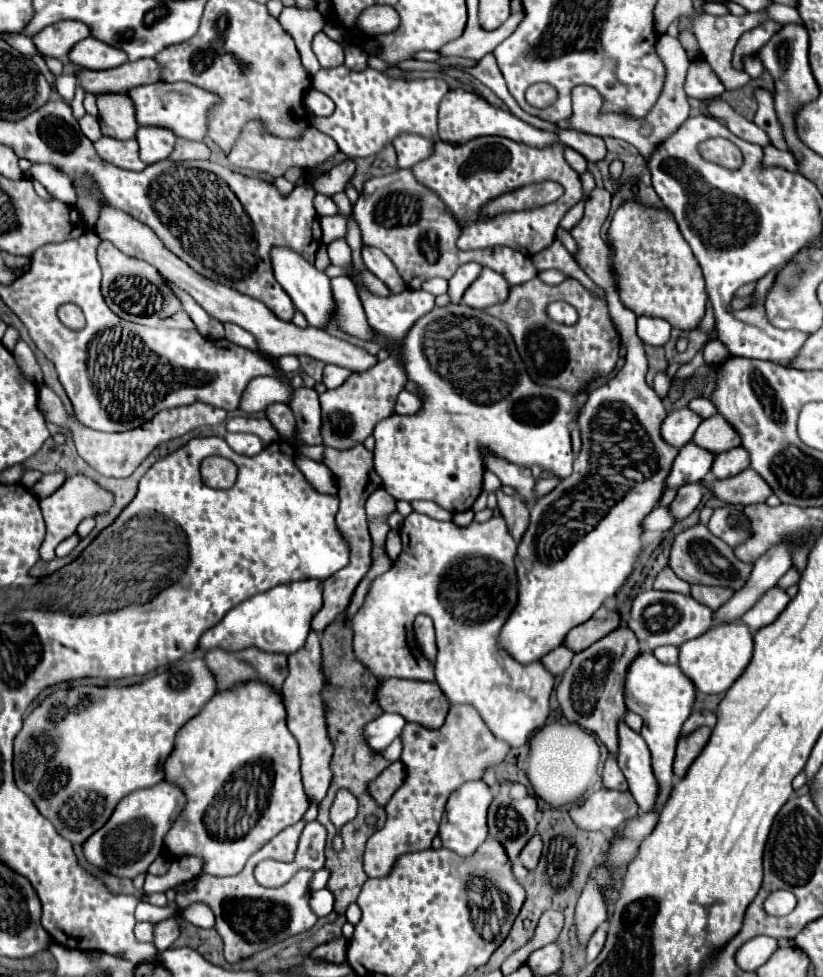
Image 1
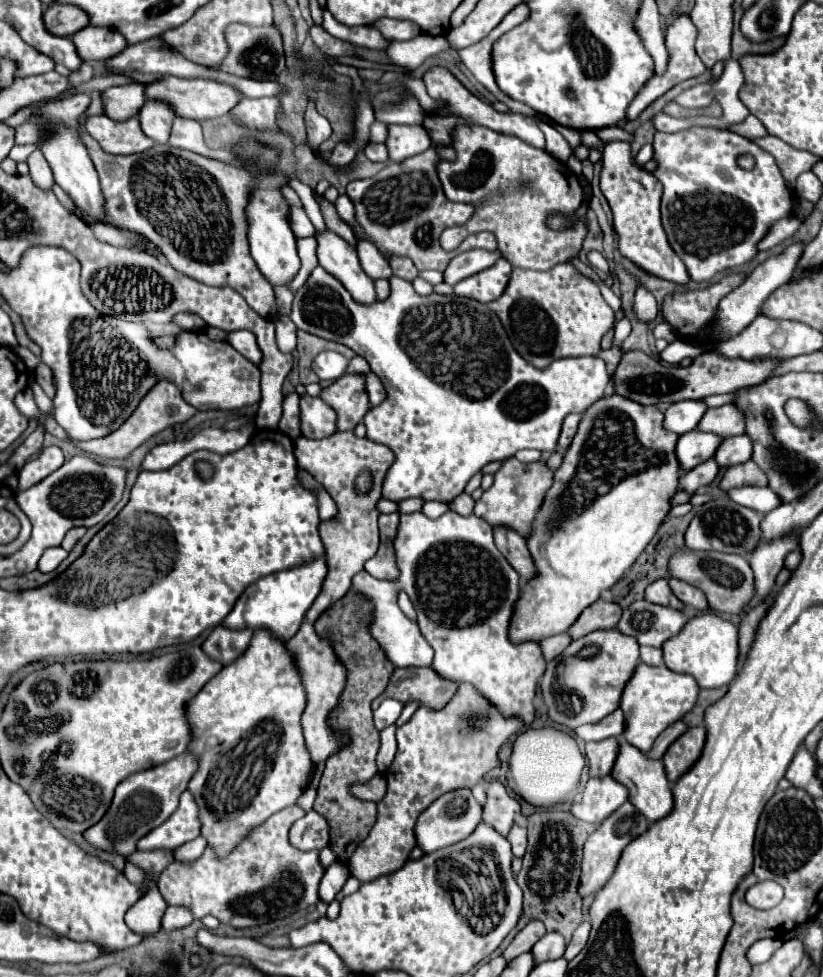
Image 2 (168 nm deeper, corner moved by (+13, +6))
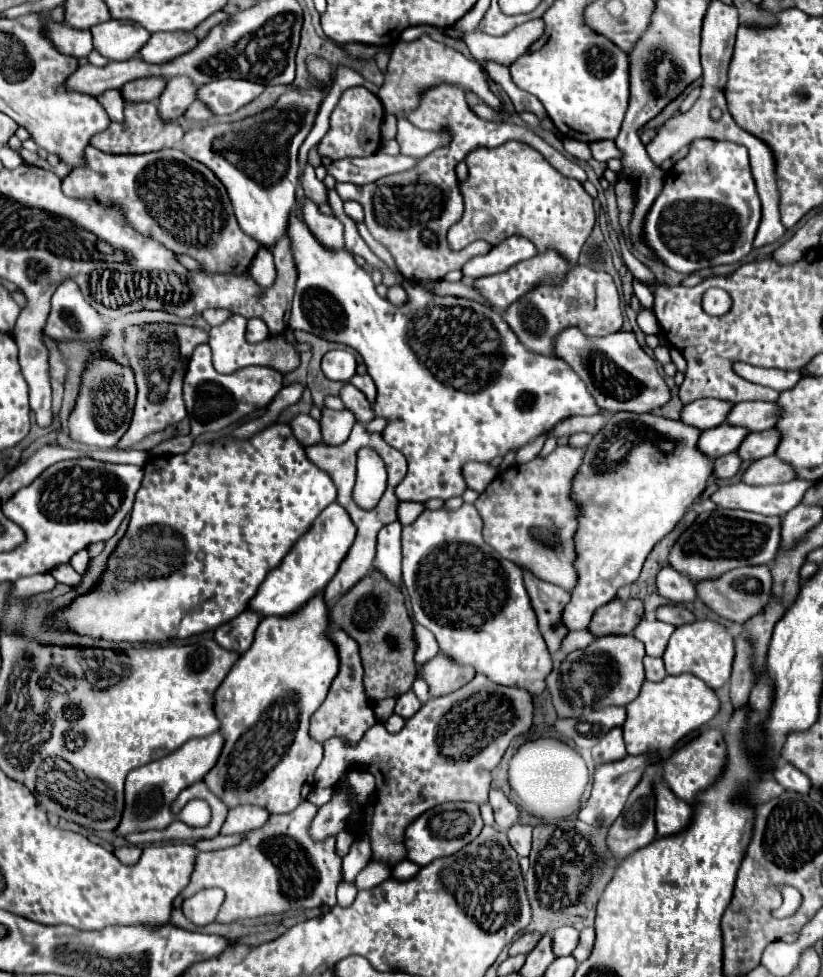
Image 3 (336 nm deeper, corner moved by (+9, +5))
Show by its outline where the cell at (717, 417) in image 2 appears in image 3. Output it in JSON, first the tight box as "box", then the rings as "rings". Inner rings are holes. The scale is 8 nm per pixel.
{"box":[728,401,780,431],"rings":[[[748,401],[748,403],[736,403],[732,407],[732,413],[728,415],[728,423],[746,427],[748,431],[764,431],[772,429],[780,419],[780,409],[776,403],[764,403],[764,401]]]}

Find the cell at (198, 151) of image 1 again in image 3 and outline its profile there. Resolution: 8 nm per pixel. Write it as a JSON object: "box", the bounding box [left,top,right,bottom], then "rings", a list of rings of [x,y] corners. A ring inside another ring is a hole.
{"box":[184,99,214,121],"rings":[[[198,99],[188,107],[188,111],[184,115],[188,119],[192,119],[192,121],[208,121],[210,117],[214,117],[214,113],[202,101],[198,101]]]}

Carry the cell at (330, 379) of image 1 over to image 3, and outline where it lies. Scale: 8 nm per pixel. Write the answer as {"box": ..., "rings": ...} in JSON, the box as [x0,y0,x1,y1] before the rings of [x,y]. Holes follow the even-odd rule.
{"box":[322,351,356,383],"rings":[[[328,351],[322,359],[322,371],[332,381],[348,383],[356,373],[356,357],[348,351]]]}

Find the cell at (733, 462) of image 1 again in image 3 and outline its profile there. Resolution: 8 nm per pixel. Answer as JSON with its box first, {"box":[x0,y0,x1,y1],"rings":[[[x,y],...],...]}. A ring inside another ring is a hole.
{"box":[738,429,782,461],"rings":[[[768,429],[768,431],[760,431],[760,433],[750,433],[742,447],[738,449],[740,459],[742,461],[756,461],[762,459],[766,455],[774,455],[778,445],[782,441],[782,435],[778,429]]]}

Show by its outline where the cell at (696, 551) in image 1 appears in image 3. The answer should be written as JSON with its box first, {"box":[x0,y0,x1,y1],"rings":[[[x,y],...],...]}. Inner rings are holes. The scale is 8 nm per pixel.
{"box":[696,567,772,623],"rings":[[[738,567],[732,569],[728,575],[716,579],[716,581],[702,581],[696,585],[698,599],[702,599],[714,613],[718,613],[724,619],[730,619],[734,623],[746,623],[750,617],[764,611],[764,607],[772,599],[772,575],[770,567]]]}

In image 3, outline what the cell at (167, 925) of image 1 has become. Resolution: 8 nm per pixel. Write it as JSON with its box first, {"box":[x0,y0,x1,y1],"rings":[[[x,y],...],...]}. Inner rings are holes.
{"box":[182,887,224,925],"rings":[[[218,887],[198,891],[196,895],[184,899],[182,911],[194,925],[208,925],[216,919],[216,913],[220,911],[224,903],[224,891]]]}

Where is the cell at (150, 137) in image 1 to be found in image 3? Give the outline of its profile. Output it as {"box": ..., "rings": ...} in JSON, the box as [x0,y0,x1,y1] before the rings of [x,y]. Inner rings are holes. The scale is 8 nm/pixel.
{"box":[158,77,196,119],"rings":[[[172,77],[164,89],[164,93],[158,99],[158,111],[164,115],[164,119],[174,119],[178,115],[184,115],[188,105],[196,101],[196,83],[188,77]]]}

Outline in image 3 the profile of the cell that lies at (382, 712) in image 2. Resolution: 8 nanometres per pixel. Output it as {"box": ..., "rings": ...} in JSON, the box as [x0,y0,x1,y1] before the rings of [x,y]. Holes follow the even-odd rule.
{"box":[394,691,422,719],"rings":[[[408,691],[408,693],[404,693],[404,695],[400,695],[400,697],[398,697],[394,713],[402,715],[404,719],[410,719],[410,717],[420,709],[420,707],[422,707],[422,703],[420,703],[420,701],[418,701],[418,697],[414,695],[414,691]]]}

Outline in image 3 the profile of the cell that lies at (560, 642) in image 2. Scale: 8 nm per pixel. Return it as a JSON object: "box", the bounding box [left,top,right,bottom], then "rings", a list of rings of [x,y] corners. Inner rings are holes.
{"box":[562,631,596,653],"rings":[[[570,631],[568,637],[564,639],[564,645],[562,645],[562,651],[564,653],[570,653],[570,651],[576,651],[576,649],[584,649],[588,647],[596,637],[590,633],[590,631]]]}

